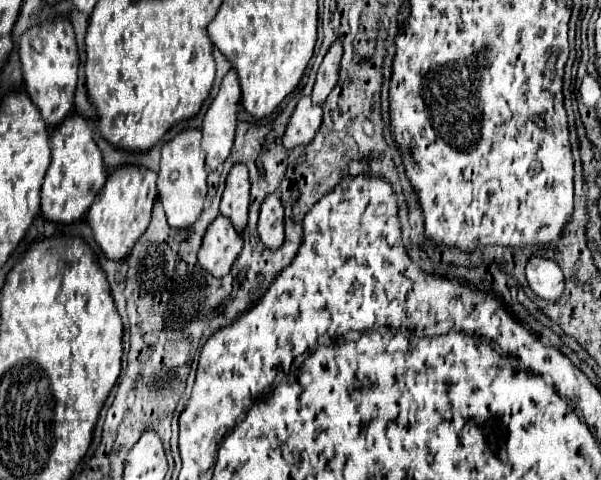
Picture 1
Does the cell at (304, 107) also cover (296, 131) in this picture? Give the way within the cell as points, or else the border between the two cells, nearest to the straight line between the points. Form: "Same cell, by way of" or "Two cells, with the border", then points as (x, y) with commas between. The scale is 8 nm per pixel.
Same cell, by way of (294, 131)

